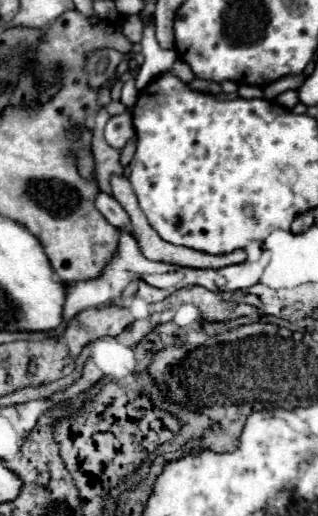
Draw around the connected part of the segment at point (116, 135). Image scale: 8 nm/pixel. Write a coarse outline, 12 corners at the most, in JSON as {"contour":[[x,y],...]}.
{"contour":[[130,114],[112,116],[106,124],[106,142],[124,148],[134,136]]}

